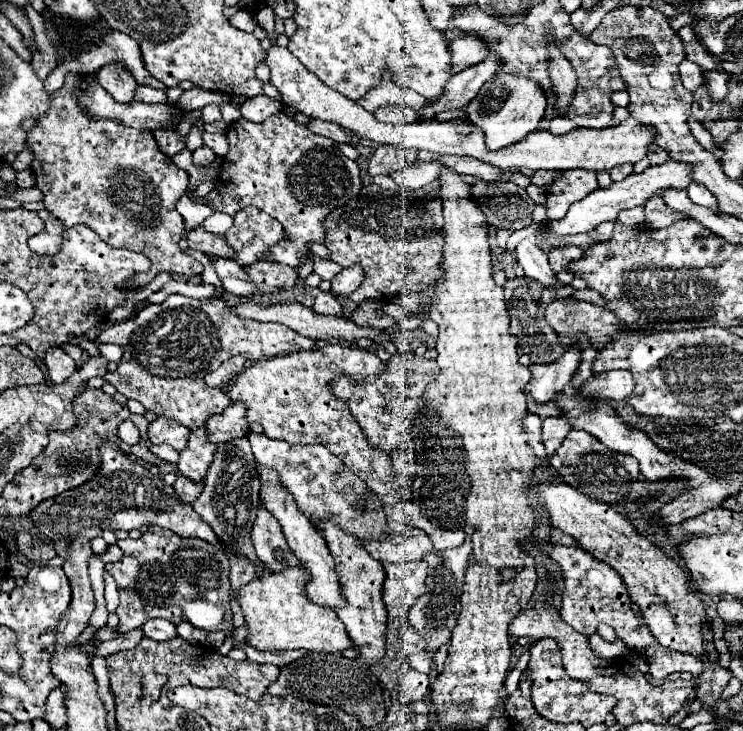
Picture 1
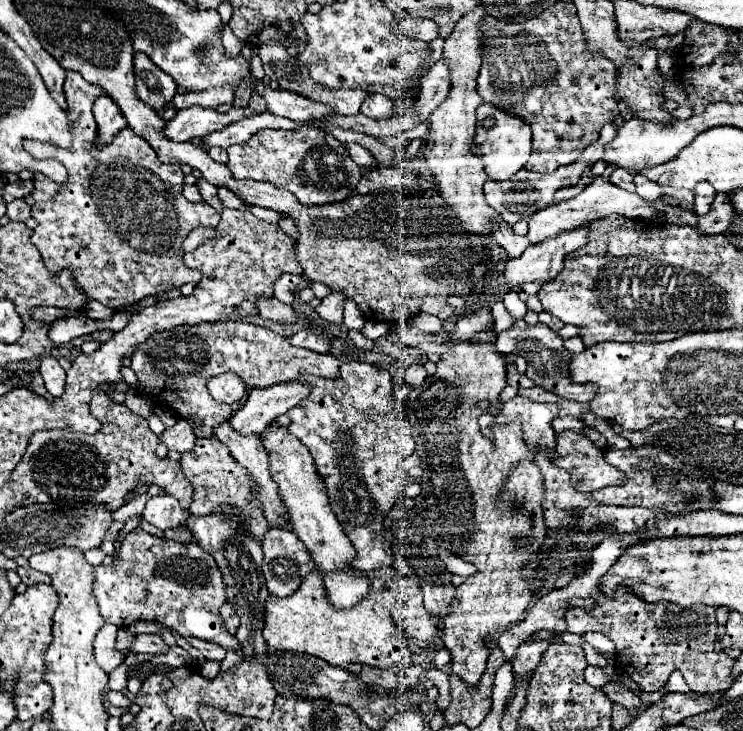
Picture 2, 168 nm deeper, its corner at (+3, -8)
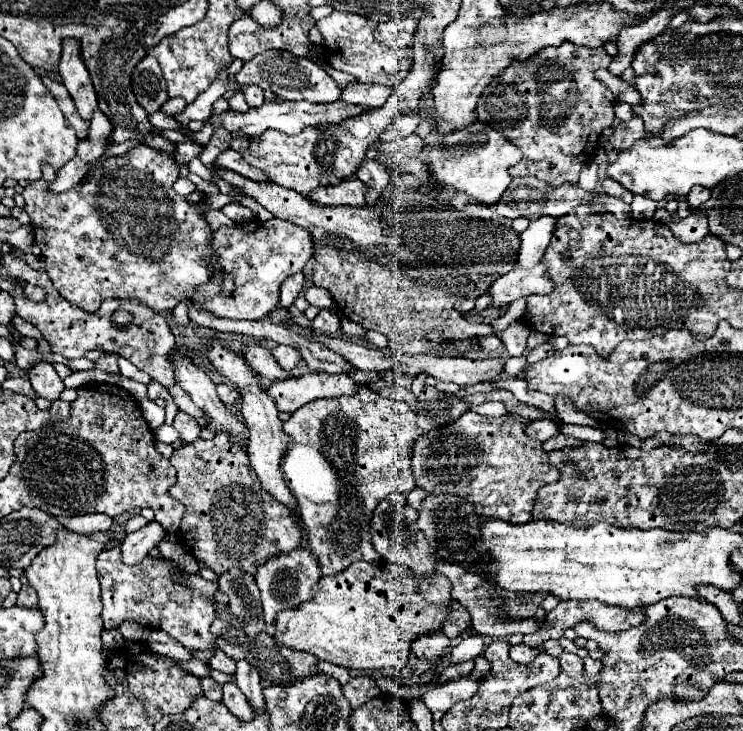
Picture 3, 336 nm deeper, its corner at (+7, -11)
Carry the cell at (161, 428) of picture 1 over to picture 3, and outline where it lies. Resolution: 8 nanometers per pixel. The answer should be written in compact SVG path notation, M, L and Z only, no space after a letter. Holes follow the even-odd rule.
M178 411L178 413L176 413L172 425L174 425L176 431L180 433L180 439L184 439L186 443L196 441L196 439L200 437L200 431L202 431L202 427L198 425L198 421L196 421L194 417L186 415L184 411Z

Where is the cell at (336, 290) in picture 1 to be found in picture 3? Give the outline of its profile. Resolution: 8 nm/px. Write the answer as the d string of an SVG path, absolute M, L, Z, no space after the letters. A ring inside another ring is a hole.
M322 309L320 315L312 321L312 331L314 333L320 333L320 335L332 337L332 333L338 333L340 331L340 319L332 311Z

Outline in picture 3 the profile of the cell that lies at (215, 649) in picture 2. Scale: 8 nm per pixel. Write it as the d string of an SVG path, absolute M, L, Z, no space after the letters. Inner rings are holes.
M218 649L214 653L214 657L210 659L210 667L216 669L216 671L222 671L222 673L230 673L230 675L236 673L236 661L230 659L226 653L222 653Z

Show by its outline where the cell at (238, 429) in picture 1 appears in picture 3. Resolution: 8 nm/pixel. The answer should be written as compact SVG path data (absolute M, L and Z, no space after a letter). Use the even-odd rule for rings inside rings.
M306 373L300 377L292 377L284 383L272 383L266 391L272 399L276 399L278 411L296 411L316 399L354 395L358 387L360 385L346 373Z

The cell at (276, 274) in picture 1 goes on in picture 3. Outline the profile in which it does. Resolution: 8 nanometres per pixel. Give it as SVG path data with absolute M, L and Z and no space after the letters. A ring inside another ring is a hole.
M294 273L290 275L284 283L282 283L282 289L280 289L280 305L282 307L290 307L294 303L294 299L298 297L298 293L302 291L304 287L304 273Z

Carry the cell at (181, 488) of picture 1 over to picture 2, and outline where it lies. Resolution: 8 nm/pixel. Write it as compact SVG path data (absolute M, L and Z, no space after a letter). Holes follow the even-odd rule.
M160 494L154 496L146 502L146 508L142 512L142 516L156 528L166 530L166 528L178 528L182 524L186 524L190 510L188 508L180 508L180 502L168 494Z

